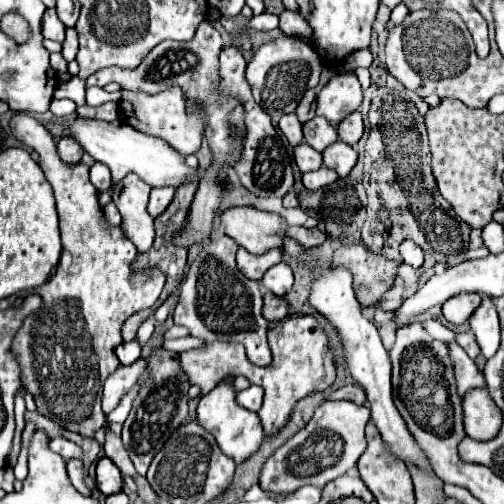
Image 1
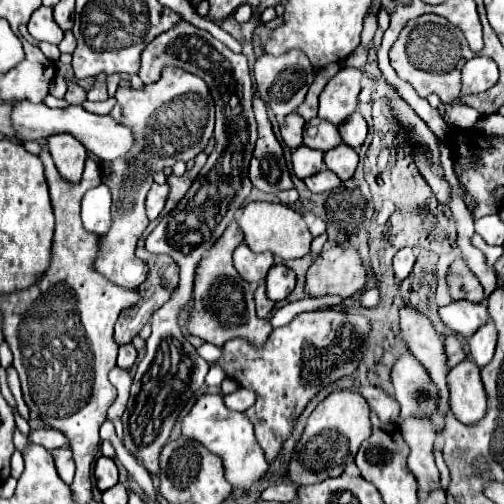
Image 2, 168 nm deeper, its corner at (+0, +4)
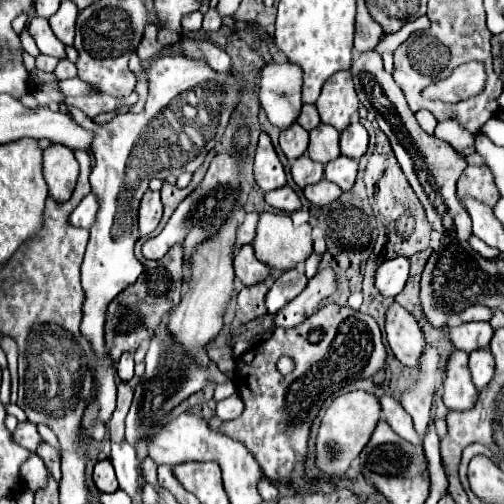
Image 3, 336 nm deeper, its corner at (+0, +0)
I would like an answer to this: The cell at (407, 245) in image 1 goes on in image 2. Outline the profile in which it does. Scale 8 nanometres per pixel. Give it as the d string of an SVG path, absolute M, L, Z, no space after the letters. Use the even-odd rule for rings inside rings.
M403 248L395 254L393 258L393 274L397 280L405 280L411 270L413 270L413 264L415 264L415 254L411 248Z

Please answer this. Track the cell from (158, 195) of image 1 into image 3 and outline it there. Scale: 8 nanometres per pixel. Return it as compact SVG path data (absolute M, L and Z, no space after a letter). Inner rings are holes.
M145 192L139 206L139 232L141 236L151 234L163 216L163 202L159 192Z

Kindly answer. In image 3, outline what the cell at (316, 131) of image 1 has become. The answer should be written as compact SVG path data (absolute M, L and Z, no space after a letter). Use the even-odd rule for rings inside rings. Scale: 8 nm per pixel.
M319 124L311 130L311 140L307 148L309 158L315 162L327 164L329 160L339 156L339 132L329 124Z

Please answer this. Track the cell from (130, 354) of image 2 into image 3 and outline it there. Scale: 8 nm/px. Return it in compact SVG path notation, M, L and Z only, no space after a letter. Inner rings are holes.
M125 352L125 354L121 356L121 360L117 362L117 374L119 374L119 378L125 380L125 382L133 378L133 354Z

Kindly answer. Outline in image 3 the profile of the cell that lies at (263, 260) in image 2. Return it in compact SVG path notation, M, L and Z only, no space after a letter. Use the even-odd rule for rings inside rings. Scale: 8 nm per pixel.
M245 244L237 256L235 256L235 276L245 284L245 286L253 286L259 282L265 282L269 276L269 266L265 266L265 262L259 262L253 254L253 246Z

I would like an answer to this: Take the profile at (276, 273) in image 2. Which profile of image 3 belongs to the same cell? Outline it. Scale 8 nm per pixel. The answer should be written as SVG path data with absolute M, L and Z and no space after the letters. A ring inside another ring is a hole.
M285 270L275 282L273 286L269 288L267 296L265 296L265 304L267 304L267 310L271 314L277 314L287 302L291 302L307 284L307 278L303 272L299 270Z

